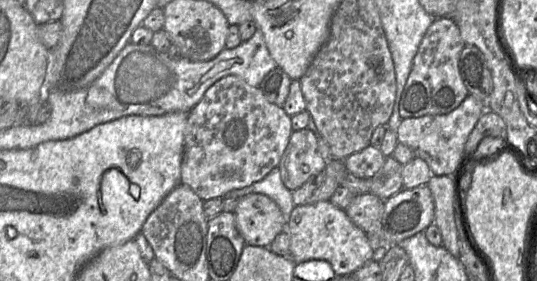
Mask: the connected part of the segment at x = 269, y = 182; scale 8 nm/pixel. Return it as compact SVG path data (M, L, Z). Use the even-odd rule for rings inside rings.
M278 166L272 169L261 181L242 189L232 190L224 198L241 198L252 193L264 194L271 198L279 206L288 222L295 205L292 191L288 190L281 180Z

